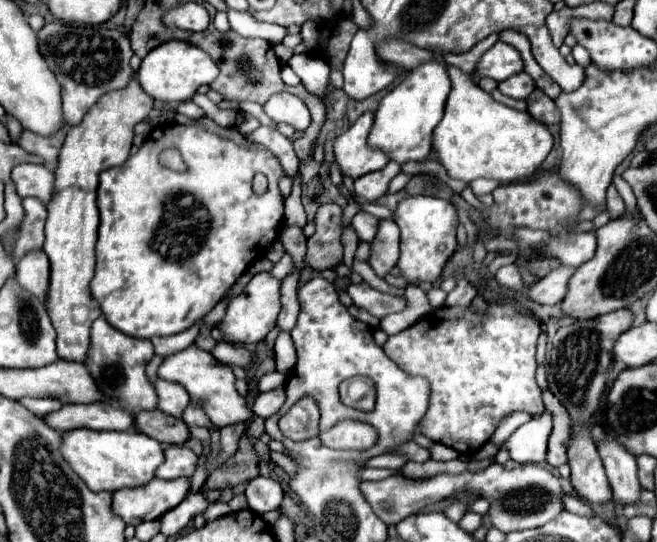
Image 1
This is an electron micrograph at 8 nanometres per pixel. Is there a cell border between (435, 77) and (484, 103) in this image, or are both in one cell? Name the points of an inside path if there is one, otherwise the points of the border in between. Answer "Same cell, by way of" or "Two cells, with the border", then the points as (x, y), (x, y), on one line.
Two cells, with the border (433, 151), (433, 131), (442, 121), (445, 103), (448, 99), (448, 94), (451, 92), (450, 77), (446, 72), (446, 67), (438, 59)

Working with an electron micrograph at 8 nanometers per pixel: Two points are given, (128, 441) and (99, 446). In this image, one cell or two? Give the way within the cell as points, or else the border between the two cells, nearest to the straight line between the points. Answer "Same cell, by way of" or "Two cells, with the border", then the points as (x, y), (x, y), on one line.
Same cell, by way of (114, 446)

